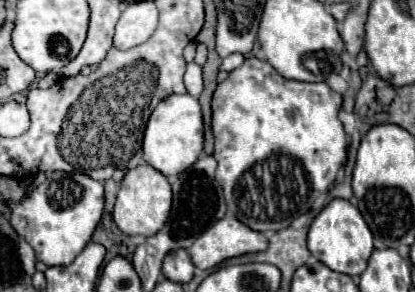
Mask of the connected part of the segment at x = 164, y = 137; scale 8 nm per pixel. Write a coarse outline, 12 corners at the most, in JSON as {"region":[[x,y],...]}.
{"region":[[172,94],[150,114],[142,152],[164,176],[202,154],[194,96]]}

